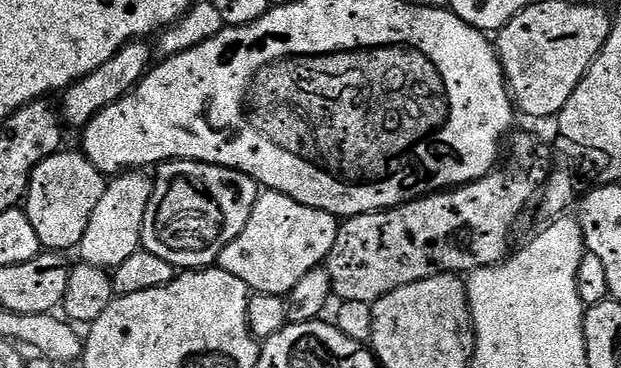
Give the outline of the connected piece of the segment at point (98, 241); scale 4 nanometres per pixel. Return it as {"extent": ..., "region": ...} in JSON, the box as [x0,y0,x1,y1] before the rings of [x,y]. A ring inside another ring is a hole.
{"extent":[78,169,154,269],"region":[[[132,169],[121,173],[105,186],[102,201],[94,209],[94,217],[90,217],[90,225],[86,225],[86,233],[82,237],[78,254],[89,267],[97,269],[114,269],[130,257],[130,253],[141,250],[144,234],[144,218],[150,205],[150,197],[154,186],[143,170]]]}

